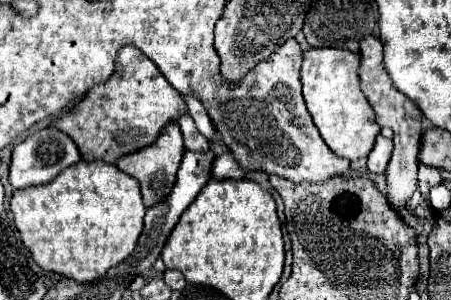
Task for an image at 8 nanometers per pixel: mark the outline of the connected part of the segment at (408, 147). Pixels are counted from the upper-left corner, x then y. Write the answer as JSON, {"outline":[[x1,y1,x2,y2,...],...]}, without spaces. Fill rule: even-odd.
{"outline":[[369,35,361,39,359,57,361,57,361,65,359,65,361,89,377,115,377,123,391,127,395,133,393,135,395,149,387,167,387,201,395,211,401,211,401,207,405,207,411,195,417,191,417,169,419,169,417,155,419,155,419,145,421,145,421,117,423,115,417,109,417,105,409,101,409,97,405,97,399,89,393,87,393,81,383,65,383,47,381,47,379,37]]}

